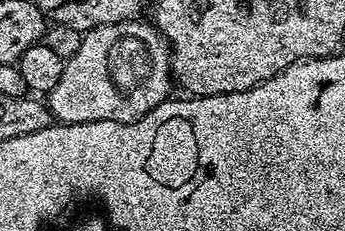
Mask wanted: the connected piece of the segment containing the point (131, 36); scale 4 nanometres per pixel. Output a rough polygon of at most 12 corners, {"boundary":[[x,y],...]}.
{"boundary":[[146,19],[83,33],[55,122],[132,123],[171,96]]}

